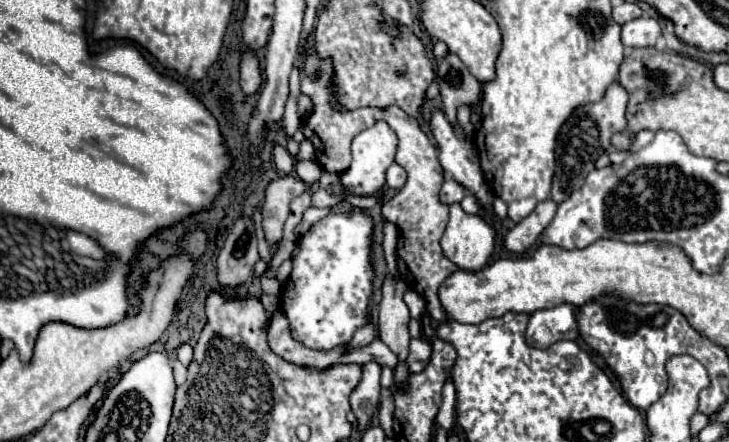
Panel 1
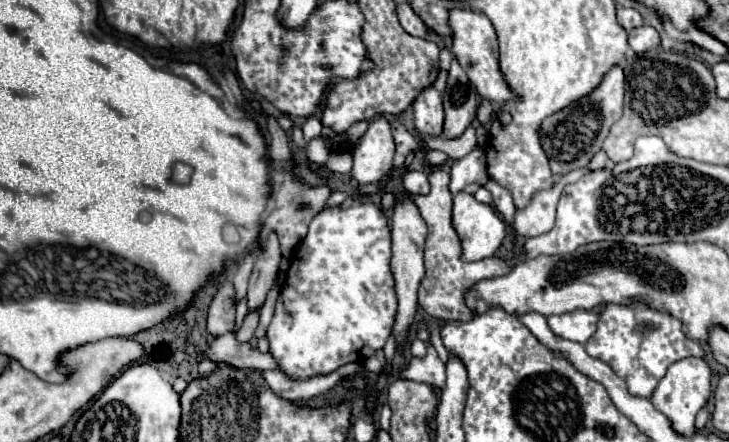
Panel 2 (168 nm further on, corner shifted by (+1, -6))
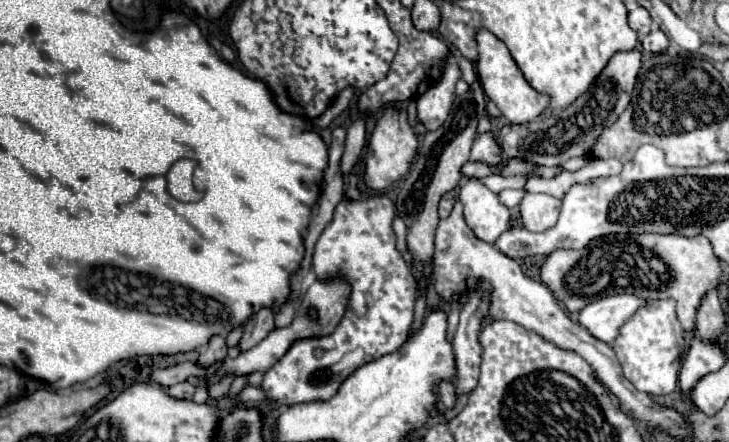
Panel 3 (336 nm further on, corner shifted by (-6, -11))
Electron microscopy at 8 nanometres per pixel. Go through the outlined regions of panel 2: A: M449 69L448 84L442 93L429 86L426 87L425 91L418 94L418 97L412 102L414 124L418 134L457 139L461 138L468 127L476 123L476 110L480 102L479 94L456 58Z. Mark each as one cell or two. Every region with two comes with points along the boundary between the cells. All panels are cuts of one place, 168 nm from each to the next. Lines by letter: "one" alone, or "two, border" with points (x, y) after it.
A: two, border (441, 93), (443, 110), (442, 135)

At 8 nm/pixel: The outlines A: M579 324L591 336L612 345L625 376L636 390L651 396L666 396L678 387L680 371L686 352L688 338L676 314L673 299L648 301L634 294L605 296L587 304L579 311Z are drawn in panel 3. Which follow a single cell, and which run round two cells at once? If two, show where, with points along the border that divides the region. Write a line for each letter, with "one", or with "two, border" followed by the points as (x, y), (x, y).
A: two, border (646, 301), (620, 326), (612, 344)

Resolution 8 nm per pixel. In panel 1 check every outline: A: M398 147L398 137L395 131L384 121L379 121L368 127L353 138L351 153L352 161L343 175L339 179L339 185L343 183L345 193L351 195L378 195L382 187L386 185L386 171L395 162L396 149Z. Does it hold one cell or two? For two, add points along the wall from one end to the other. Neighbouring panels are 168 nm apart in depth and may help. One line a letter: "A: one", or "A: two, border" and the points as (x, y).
A: one

